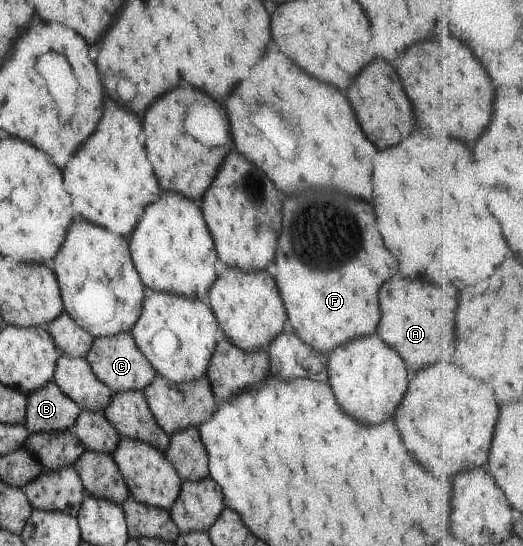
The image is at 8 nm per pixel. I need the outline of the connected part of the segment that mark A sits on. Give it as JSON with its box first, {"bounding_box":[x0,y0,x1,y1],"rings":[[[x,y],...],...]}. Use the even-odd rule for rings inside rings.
{"bounding_box":[377,281,459,377],"rings":[[[389,281],[387,289],[379,289],[381,319],[377,337],[393,347],[407,365],[409,377],[421,367],[435,361],[451,361],[455,355],[455,311],[459,291],[453,285],[429,285],[419,281]]]}

